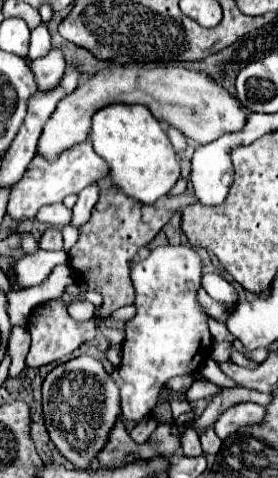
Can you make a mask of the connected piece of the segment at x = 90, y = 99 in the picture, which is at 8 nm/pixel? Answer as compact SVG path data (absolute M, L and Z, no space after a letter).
M173 64L149 67L112 65L94 73L84 85L76 87L70 95L58 101L56 111L50 115L38 139L36 153L40 153L40 157L46 161L56 161L62 151L82 143L88 137L92 115L112 103L146 105L164 125L176 127L180 133L200 145L210 143L226 133L242 131L248 119L248 111L242 107L242 103L204 71L192 71Z

